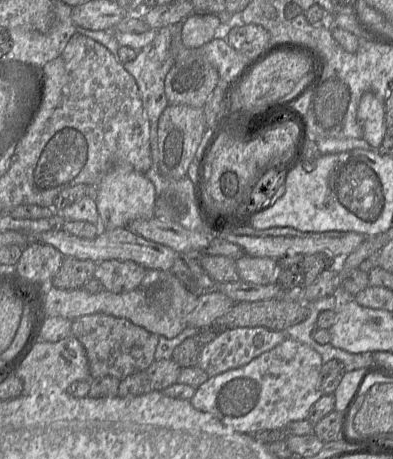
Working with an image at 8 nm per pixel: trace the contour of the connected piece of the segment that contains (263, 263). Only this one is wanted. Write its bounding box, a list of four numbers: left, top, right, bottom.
[236,255,279,284]

